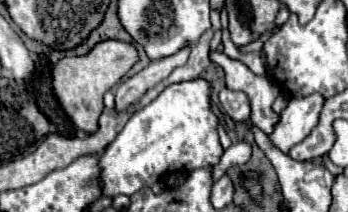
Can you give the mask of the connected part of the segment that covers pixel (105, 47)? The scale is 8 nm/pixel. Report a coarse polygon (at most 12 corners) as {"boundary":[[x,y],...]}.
{"boundary":[[108,39],[50,63],[52,93],[74,127],[98,129],[104,93],[138,53]]}

